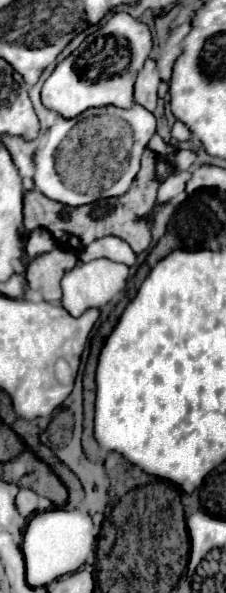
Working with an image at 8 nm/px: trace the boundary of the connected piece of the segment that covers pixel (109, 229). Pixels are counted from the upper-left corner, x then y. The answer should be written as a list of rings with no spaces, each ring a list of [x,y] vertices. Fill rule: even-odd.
[[[146,149],[142,155],[142,167],[130,187],[130,191],[118,199],[102,199],[98,203],[90,205],[80,205],[80,207],[70,207],[62,205],[58,201],[52,201],[44,197],[40,191],[26,191],[24,193],[24,227],[26,231],[34,229],[48,229],[52,237],[56,239],[58,247],[70,249],[70,251],[82,251],[88,247],[92,241],[114,235],[126,241],[134,253],[148,251],[152,245],[152,213],[156,207],[156,197],[158,197],[158,187],[160,181],[156,179],[156,163],[158,163],[158,153],[152,149]]]

